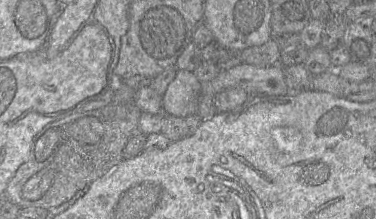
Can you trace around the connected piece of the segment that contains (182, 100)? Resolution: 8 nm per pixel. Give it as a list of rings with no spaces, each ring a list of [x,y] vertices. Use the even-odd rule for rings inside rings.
[[[177,70],[162,96],[162,114],[186,118],[197,112],[201,83],[194,73]]]

